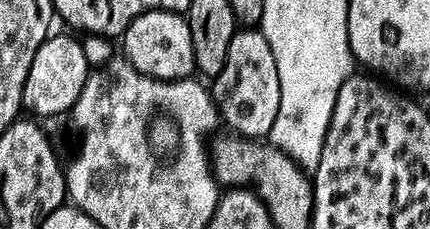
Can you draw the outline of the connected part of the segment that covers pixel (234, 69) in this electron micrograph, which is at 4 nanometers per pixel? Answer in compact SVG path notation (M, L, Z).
M244 27L230 39L230 51L226 51L226 67L218 71L211 82L210 92L219 116L229 125L233 134L249 139L267 138L270 127L278 115L278 63L274 63L274 51L266 43L263 33L256 27Z

